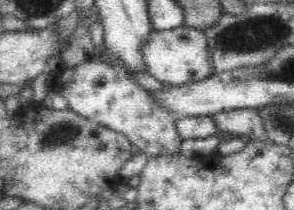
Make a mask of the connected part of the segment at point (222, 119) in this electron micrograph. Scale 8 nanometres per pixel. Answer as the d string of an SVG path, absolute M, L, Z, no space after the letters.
M231 109L226 111L218 111L211 116L214 124L219 131L228 131L228 133L236 133L236 135L244 135L250 140L266 143L268 139L264 127L262 127L262 119L258 117L258 112L253 109Z

